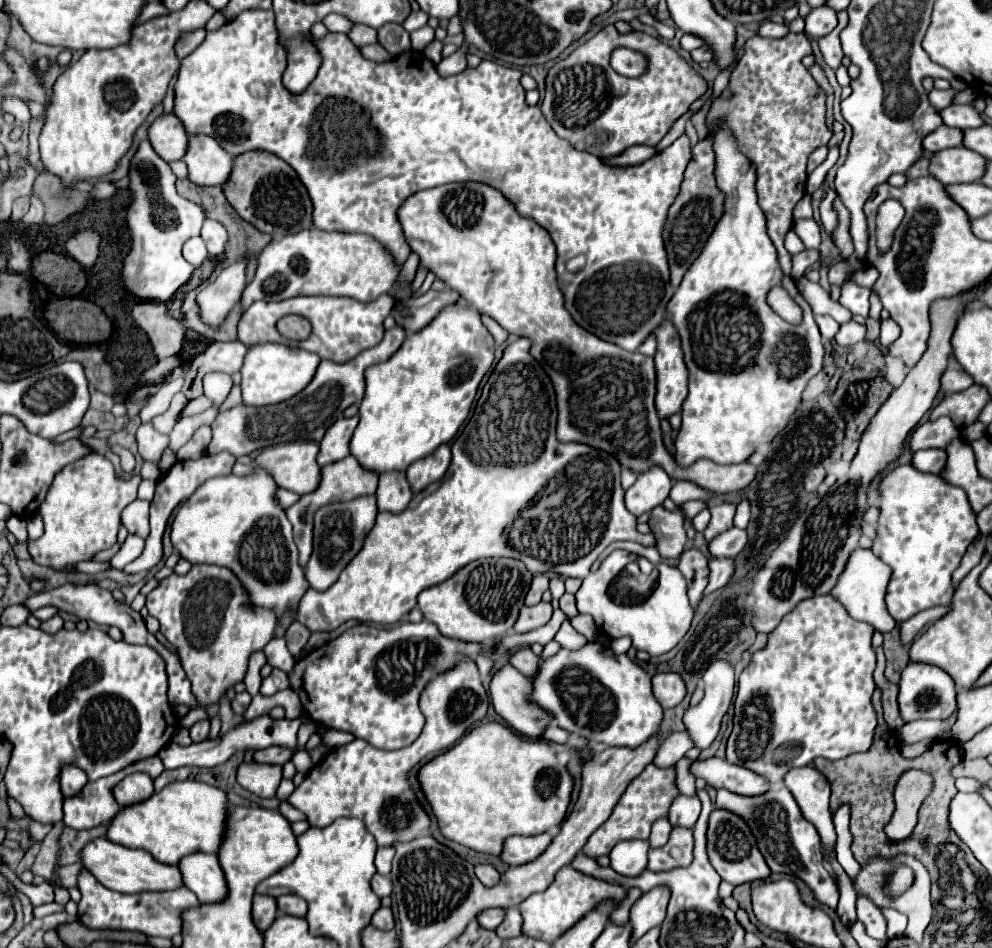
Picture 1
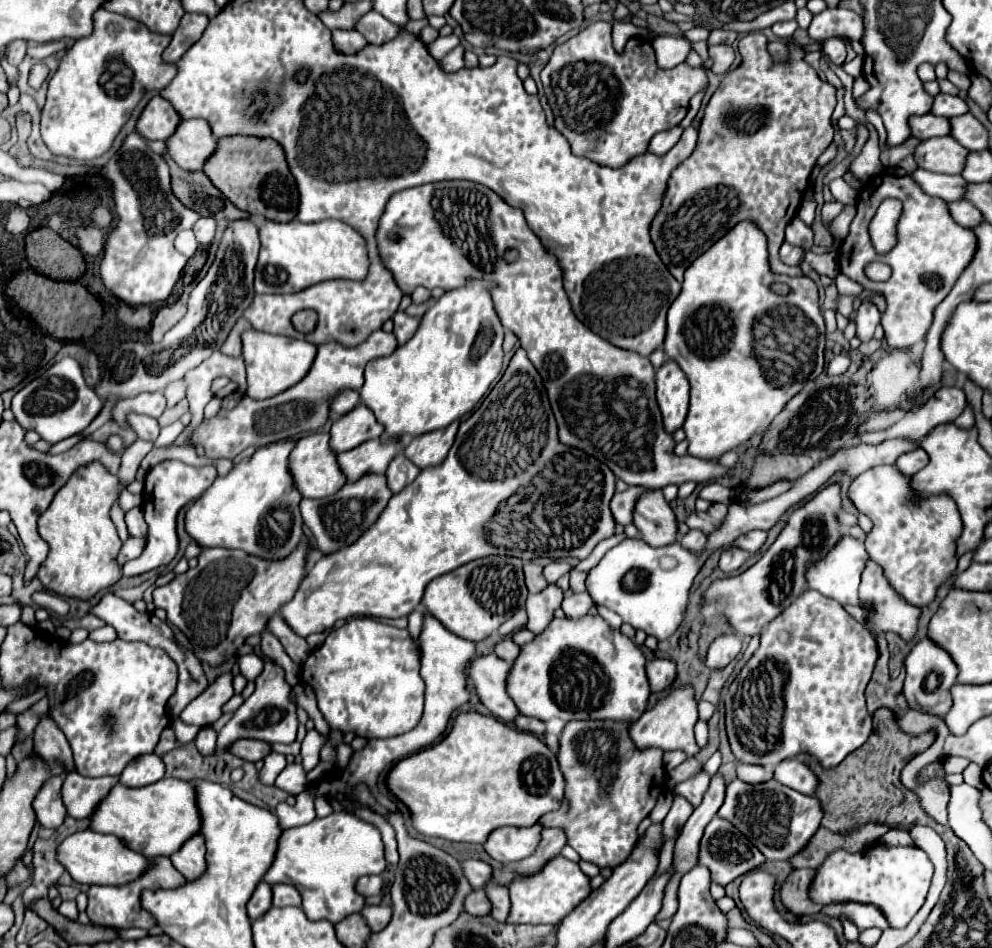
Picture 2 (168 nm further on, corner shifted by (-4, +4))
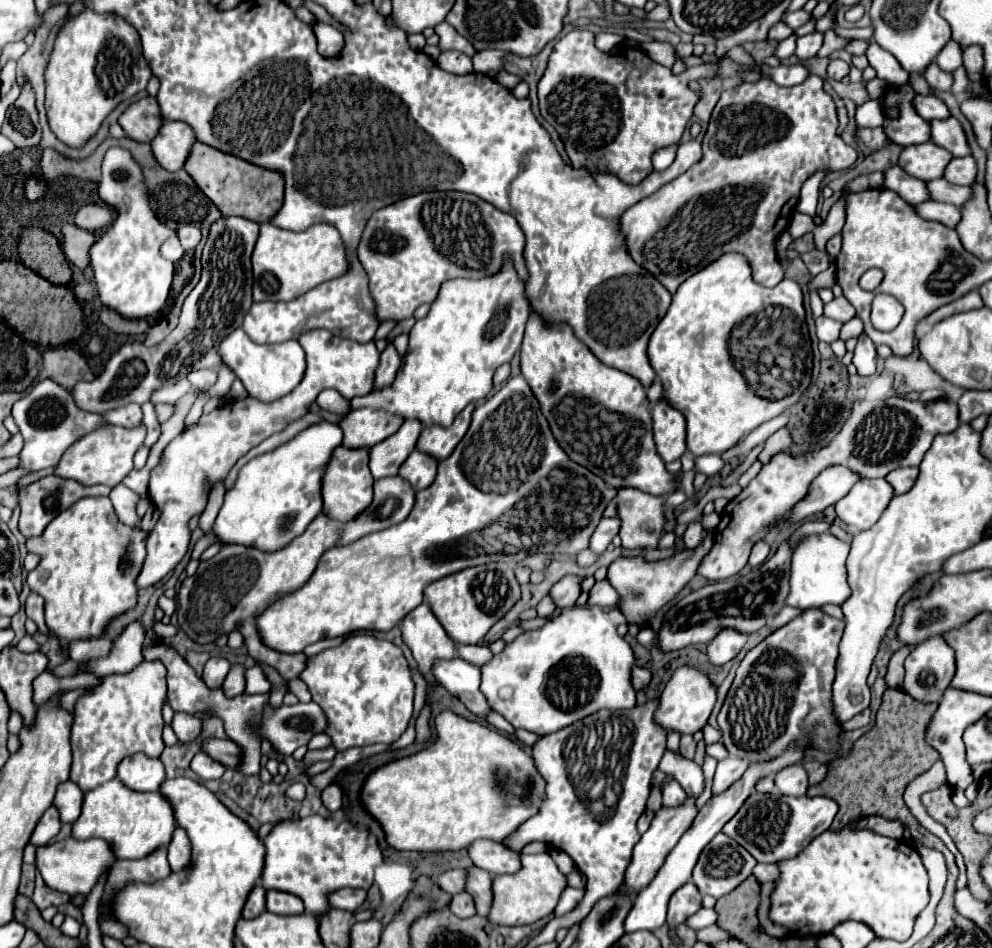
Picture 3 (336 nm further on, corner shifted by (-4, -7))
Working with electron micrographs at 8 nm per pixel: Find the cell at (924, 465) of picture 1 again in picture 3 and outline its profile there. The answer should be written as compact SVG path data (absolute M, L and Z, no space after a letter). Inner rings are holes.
M901 467L901 469L891 471L885 479L887 483L891 483L895 495L899 495L899 493L907 493L915 485L917 475L919 475L917 467Z

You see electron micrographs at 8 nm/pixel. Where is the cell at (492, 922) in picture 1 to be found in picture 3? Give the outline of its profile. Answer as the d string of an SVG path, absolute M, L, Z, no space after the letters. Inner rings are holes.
M467 893L453 895L451 901L449 901L449 907L451 907L451 913L455 913L457 917L471 917L471 915L475 915L475 903L473 903L471 895L467 895Z

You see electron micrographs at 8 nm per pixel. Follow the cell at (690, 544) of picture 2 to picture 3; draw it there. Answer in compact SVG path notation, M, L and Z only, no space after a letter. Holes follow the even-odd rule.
M695 519L695 521L691 521L691 523L687 525L687 529L685 529L685 537L683 537L685 547L687 547L687 549L697 547L697 545L701 543L701 537L703 537L703 525L701 525L699 519Z

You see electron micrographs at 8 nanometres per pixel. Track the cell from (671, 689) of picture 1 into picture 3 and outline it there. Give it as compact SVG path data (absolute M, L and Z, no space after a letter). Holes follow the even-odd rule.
M637 665L631 667L631 685L635 689L643 689L645 685L649 685L649 681L651 681L649 669L643 669L643 667L637 667Z

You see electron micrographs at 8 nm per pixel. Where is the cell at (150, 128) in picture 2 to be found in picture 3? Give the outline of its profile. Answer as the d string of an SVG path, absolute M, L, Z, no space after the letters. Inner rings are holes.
M143 97L131 103L121 115L119 125L123 127L125 135L139 143L149 143L159 131L163 119L159 115L159 105L155 97Z

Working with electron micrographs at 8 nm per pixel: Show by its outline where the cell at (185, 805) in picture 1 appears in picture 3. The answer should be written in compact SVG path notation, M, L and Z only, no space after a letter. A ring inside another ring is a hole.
M117 777L83 793L81 815L71 825L71 837L73 839L91 839L91 837L105 839L109 843L113 855L119 859L141 859L141 857L149 855L159 845L167 845L171 841L173 831L175 831L175 819L173 819L171 805L159 793L135 793L135 791L127 789Z

